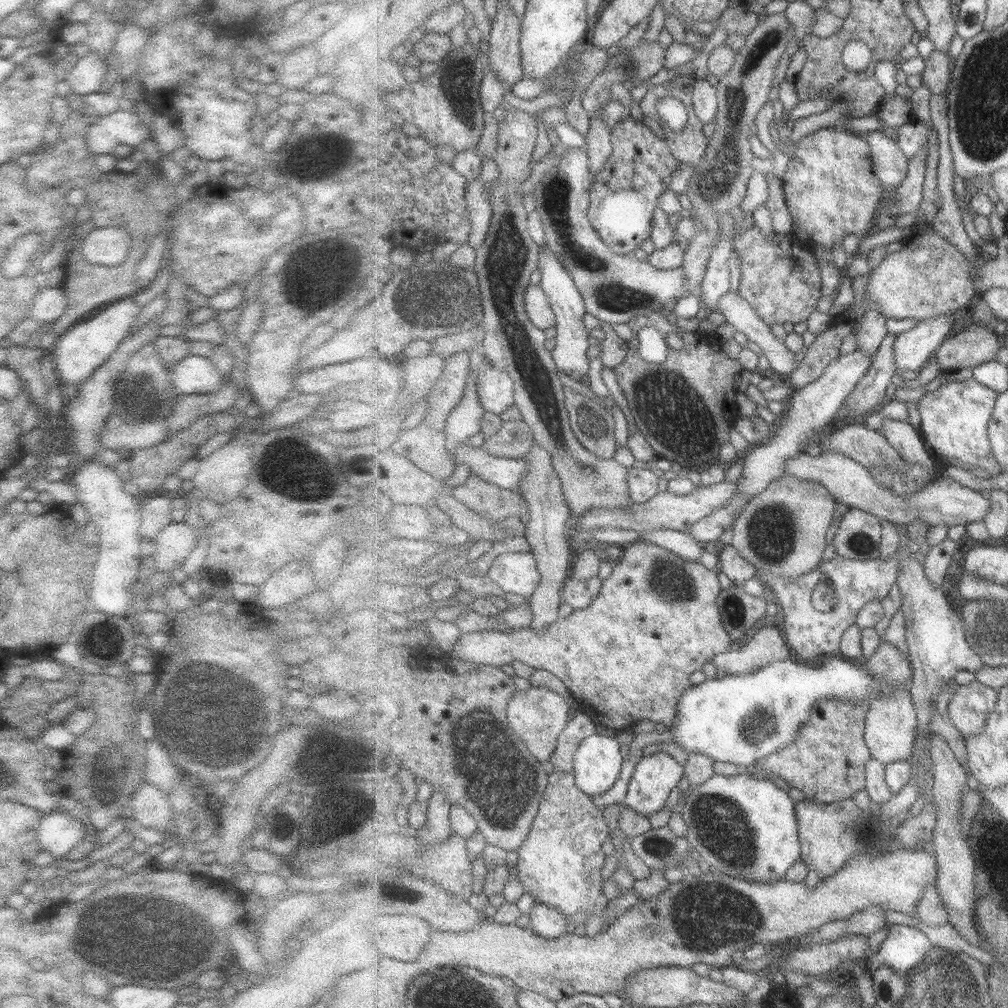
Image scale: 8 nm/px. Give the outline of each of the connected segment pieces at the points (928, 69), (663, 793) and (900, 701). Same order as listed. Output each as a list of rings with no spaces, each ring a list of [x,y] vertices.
[[[935,49],[922,72],[922,84],[934,94],[946,94],[951,83],[951,58],[949,53]]]
[[[658,750],[651,755],[645,754],[633,771],[623,803],[643,816],[655,814],[666,808],[665,804],[667,804],[667,798],[671,796],[671,790],[677,788],[683,776],[684,766],[681,766],[673,756]]]
[[[908,685],[895,690],[891,698],[875,700],[870,704],[866,717],[865,733],[865,742],[872,752],[872,758],[884,762],[886,765],[899,761],[909,761],[914,744],[916,744],[918,724],[920,724],[920,720]]]

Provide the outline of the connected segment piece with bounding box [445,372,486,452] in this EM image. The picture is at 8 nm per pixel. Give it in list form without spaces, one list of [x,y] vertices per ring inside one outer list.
[[[473,372],[469,376],[467,388],[465,388],[465,396],[459,402],[459,406],[453,410],[453,414],[449,416],[445,434],[447,434],[447,446],[451,452],[455,452],[455,448],[467,440],[469,436],[481,432],[481,421],[486,411],[480,401],[480,395],[477,394],[477,381]]]

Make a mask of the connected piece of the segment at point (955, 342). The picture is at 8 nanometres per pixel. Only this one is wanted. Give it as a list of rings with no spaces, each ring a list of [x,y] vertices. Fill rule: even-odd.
[[[973,322],[959,334],[948,338],[935,352],[938,369],[943,374],[957,372],[961,368],[974,369],[980,364],[995,361],[997,352],[1003,348],[1003,337],[992,328]]]

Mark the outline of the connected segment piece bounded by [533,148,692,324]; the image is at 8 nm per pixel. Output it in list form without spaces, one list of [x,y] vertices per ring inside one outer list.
[[[568,150],[557,167],[551,168],[533,190],[535,211],[541,215],[546,234],[545,245],[557,254],[559,262],[569,271],[586,302],[589,314],[611,324],[629,324],[633,317],[653,317],[673,308],[675,300],[691,295],[686,290],[683,267],[659,270],[648,260],[638,260],[634,253],[617,254],[599,236],[588,219],[590,192],[594,176],[585,150]]]

